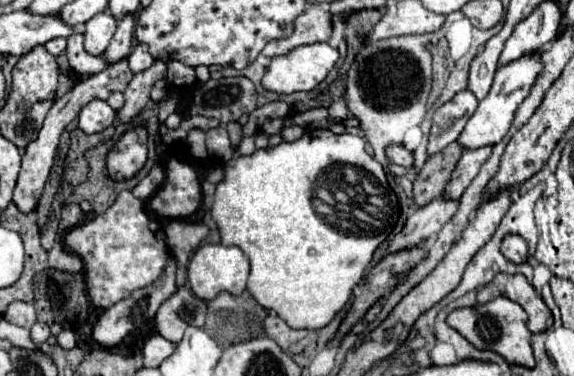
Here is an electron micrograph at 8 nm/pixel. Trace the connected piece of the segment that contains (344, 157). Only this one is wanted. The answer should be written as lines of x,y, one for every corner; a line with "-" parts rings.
313,128
313,130
305,130
299,140
281,142
281,144
277,144
273,148
259,148
251,156
237,156
237,158
231,158
229,162
225,162
223,164
223,180
217,184
217,190
215,190
215,202
213,202
211,208
211,216
215,220
217,228
219,228
221,244
225,244
225,246
239,246
243,250
243,254
249,258
251,274
249,274
247,290
251,292
251,296
263,308
277,312
291,328
315,330
315,328
327,326
333,320
333,316
347,304
347,300
351,296
351,290
363,278
365,266
371,262
375,248
393,230
395,220
399,216
399,206
397,206
395,192
387,184
383,166
373,156
369,156
365,152
365,140
361,136
349,134
349,132
333,134
327,128

